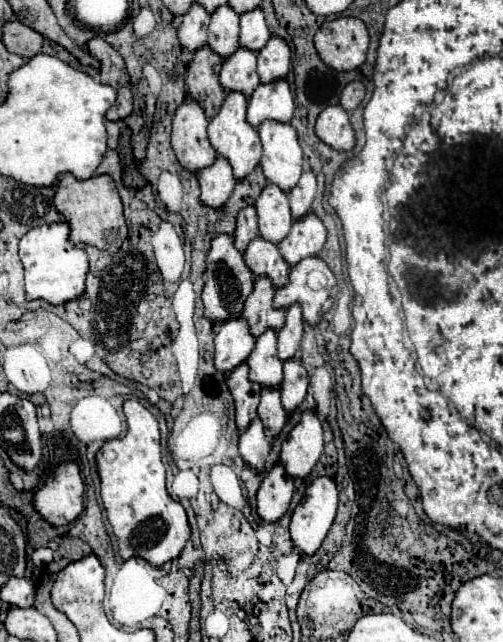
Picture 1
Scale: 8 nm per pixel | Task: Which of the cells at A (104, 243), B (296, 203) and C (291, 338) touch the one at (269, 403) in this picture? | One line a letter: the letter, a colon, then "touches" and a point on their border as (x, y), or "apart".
A: apart
B: apart
C: apart

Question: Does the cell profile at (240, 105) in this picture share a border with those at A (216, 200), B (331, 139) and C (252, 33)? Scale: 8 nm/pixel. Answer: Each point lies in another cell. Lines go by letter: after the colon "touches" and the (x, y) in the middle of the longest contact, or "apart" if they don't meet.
A: touches (230, 165)
B: apart
C: apart

